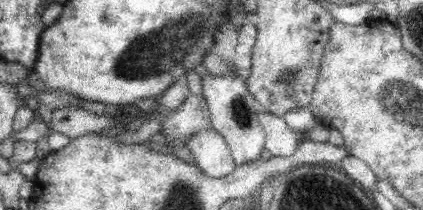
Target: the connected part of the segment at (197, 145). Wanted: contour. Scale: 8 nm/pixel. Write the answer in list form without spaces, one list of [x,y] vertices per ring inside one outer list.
[[[214,128],[204,129],[184,140],[198,163],[198,168],[210,178],[228,176],[237,166],[226,141]]]

